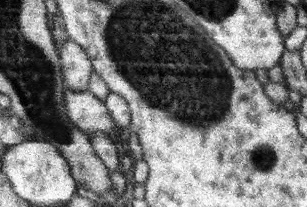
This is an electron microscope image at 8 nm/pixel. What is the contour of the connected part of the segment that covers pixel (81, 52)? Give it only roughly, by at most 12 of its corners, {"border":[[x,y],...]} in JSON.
{"border":[[62,44],[66,88],[87,91],[95,72],[88,52]]}

